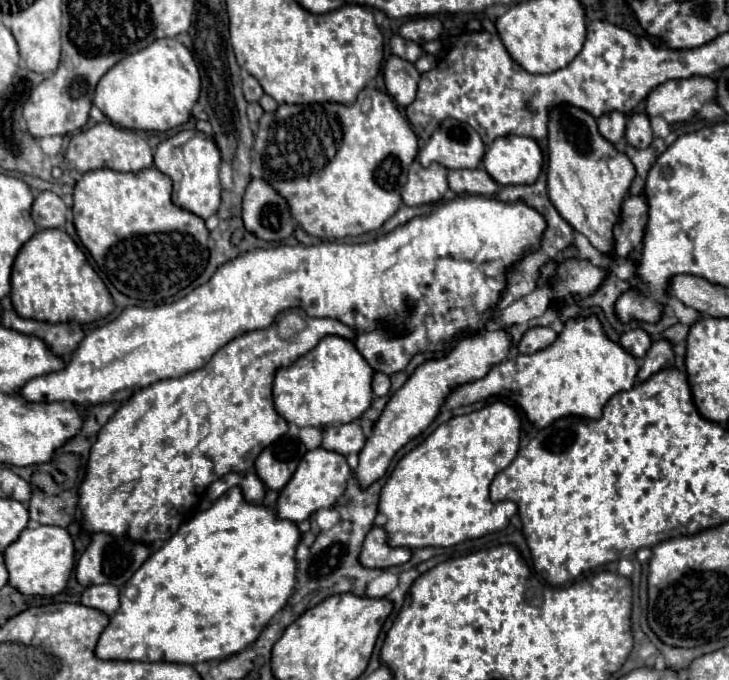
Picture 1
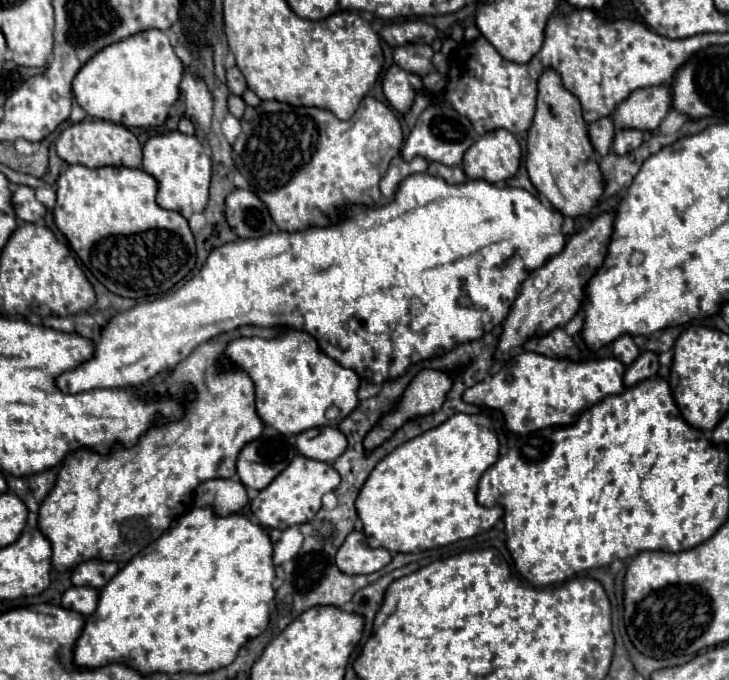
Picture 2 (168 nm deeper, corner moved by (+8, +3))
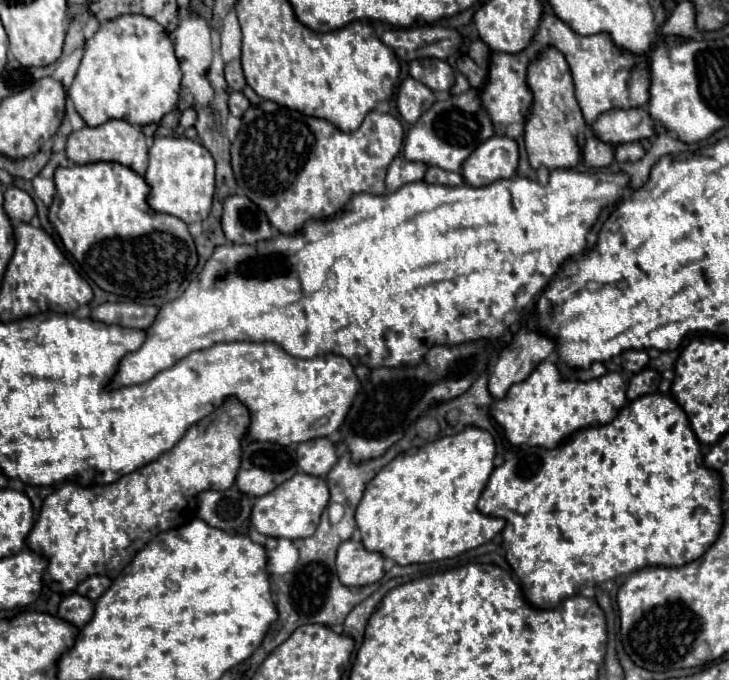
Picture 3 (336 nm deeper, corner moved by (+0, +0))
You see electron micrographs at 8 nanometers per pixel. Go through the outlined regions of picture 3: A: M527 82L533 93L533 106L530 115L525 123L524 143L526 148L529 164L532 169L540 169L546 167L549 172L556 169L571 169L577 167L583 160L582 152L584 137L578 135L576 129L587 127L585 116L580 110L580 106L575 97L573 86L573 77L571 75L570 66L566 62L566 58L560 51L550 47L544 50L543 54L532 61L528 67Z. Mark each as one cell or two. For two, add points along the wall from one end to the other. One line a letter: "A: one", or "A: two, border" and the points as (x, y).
A: one

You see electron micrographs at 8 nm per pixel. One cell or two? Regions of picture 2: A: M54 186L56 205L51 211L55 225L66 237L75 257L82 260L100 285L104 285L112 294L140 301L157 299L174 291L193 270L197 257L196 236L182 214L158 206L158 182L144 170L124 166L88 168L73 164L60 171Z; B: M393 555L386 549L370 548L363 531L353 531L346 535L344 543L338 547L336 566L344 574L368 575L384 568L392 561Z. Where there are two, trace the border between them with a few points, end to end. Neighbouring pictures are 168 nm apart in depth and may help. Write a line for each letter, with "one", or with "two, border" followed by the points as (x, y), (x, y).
A: one
B: one

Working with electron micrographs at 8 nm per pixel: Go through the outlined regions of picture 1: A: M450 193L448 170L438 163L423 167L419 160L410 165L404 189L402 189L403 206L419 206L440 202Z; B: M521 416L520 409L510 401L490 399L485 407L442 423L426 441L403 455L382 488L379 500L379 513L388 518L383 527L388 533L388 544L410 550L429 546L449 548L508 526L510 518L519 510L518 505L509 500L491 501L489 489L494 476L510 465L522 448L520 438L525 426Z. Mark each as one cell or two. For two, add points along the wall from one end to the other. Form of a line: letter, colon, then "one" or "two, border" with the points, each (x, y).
A: one
B: one

